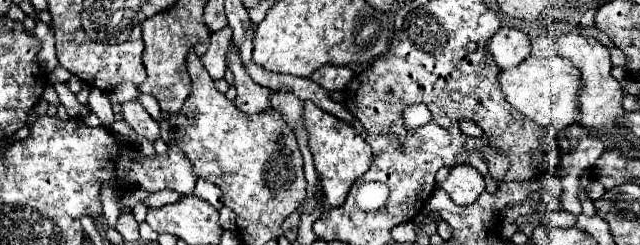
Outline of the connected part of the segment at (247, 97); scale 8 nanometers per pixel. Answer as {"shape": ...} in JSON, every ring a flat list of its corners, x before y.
{"shape":[[231,43,229,51,227,51,227,67,233,71,235,75,235,87,237,87,237,99,235,105,243,111,243,113,265,113,271,109,271,95,273,91,267,87,261,87,259,83,255,83,243,61,239,55,237,45]]}

